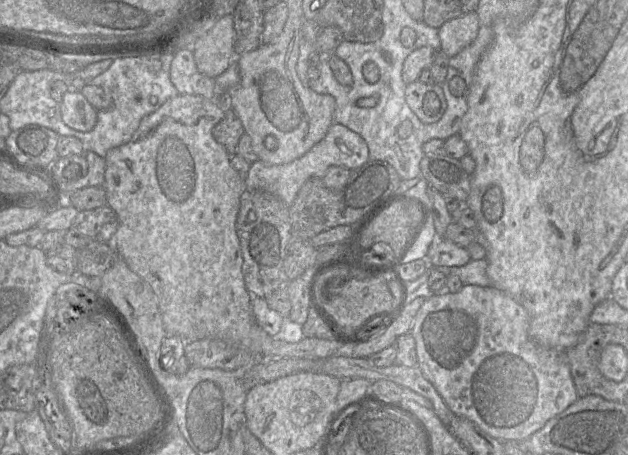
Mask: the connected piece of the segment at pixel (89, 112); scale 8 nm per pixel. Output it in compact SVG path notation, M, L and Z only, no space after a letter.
M69 90L63 95L60 110L63 122L80 132L91 131L97 122L98 111L79 90Z

